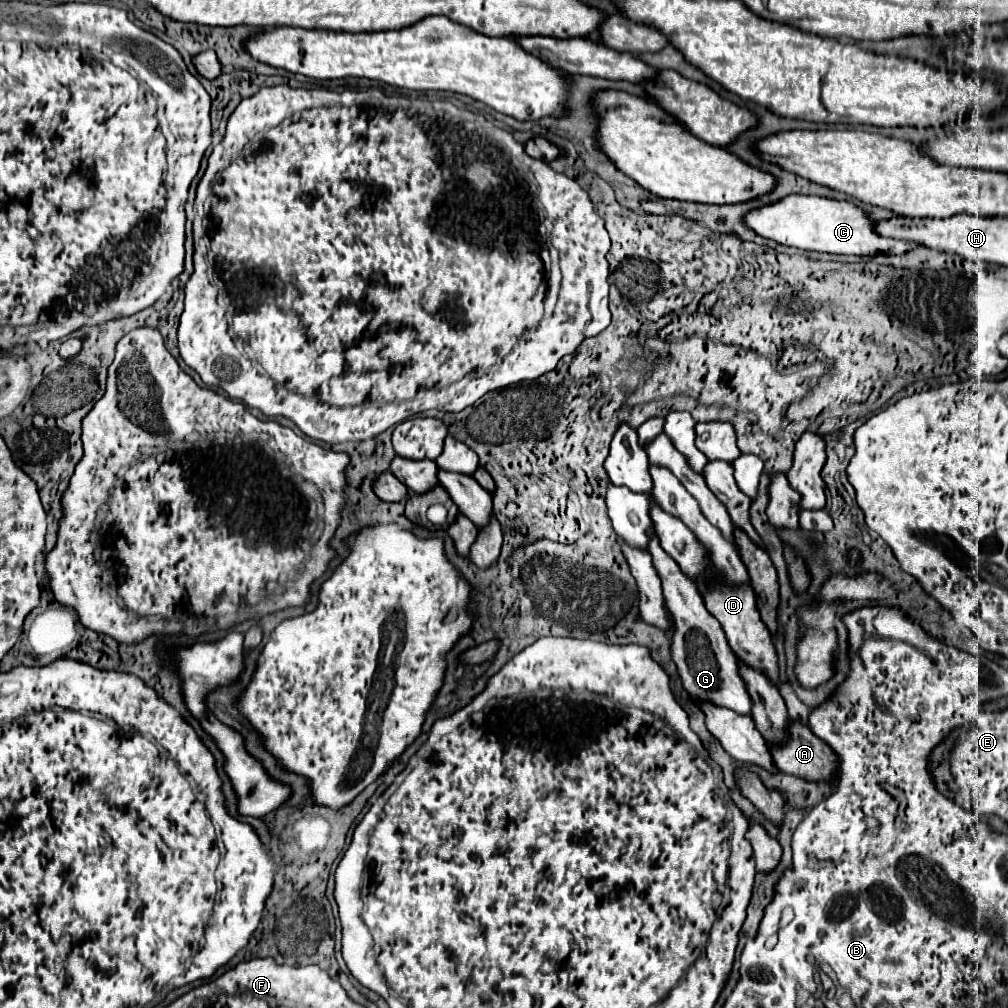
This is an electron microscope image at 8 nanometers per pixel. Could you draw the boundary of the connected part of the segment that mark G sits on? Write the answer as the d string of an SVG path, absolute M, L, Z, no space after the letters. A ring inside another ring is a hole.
M649 529L647 551L651 553L653 567L663 581L665 607L675 619L671 653L685 691L695 701L713 701L713 705L733 709L735 713L749 713L749 695L745 693L745 685L741 685L741 677L737 677L737 657L729 649L719 621L705 609L699 589L689 577L685 577L685 573L681 573L681 567L661 549L653 529Z

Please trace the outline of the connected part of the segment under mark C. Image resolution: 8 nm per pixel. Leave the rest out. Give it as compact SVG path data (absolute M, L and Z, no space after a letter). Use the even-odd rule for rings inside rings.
M789 195L779 203L761 207L745 215L745 225L765 239L773 239L783 245L793 245L805 251L825 251L843 255L901 255L917 247L913 241L885 239L875 231L875 219L871 219L861 207L849 201L835 201L811 195Z

